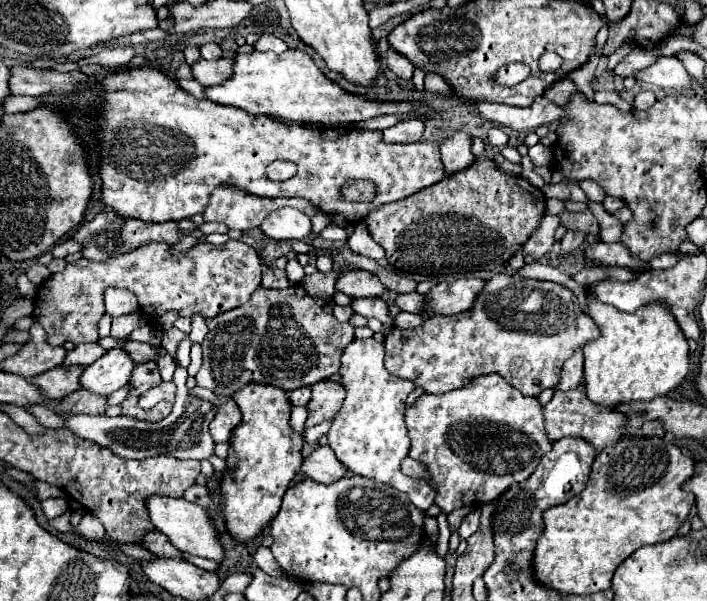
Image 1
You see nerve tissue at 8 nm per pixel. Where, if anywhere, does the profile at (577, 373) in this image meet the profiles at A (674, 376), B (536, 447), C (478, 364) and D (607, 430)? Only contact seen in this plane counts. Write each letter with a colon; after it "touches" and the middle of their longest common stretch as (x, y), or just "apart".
A: touches (583, 366)
B: apart
C: touches (563, 365)
D: touches (569, 389)

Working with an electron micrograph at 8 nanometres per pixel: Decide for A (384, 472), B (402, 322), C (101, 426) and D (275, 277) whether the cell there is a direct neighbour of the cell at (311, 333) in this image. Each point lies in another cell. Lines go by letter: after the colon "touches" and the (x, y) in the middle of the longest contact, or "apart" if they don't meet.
A: touches (343, 353)
B: apart
C: touches (210, 391)
D: touches (274, 288)

